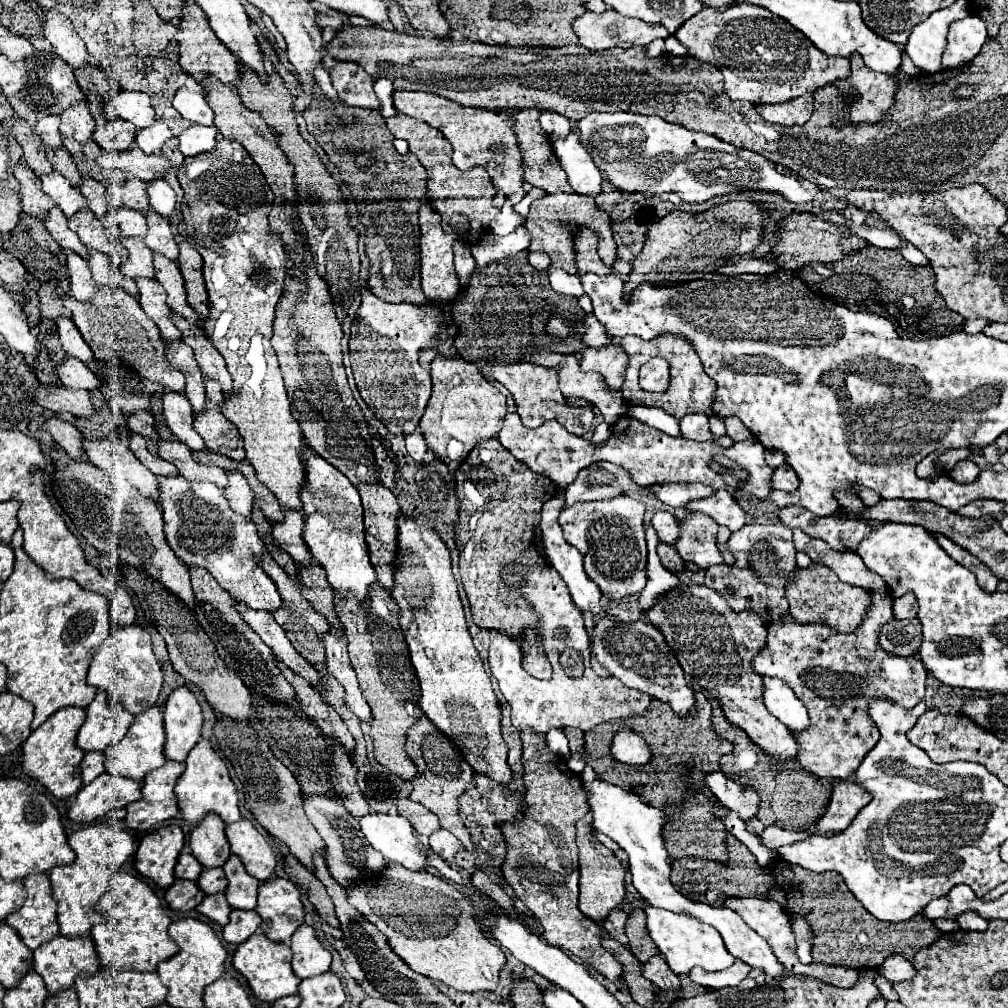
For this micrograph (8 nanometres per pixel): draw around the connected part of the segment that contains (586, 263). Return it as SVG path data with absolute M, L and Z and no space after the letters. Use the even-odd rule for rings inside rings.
M564 224L566 230L572 232L574 236L574 250L576 250L576 268L578 276L594 272L598 276L608 276L612 274L612 268L606 266L598 258L598 232L586 228L586 226L576 226L576 224Z

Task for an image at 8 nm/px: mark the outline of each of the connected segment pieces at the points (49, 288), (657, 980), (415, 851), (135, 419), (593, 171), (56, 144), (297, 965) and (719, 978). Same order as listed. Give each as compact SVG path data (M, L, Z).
M68 280L66 282L40 282L40 314L44 318L56 320L60 316L68 316L70 312L62 306L62 298L70 296Z
M660 954L656 958L650 958L644 966L642 966L644 978L648 978L650 982L654 982L660 990L670 992L670 994L678 994L680 990L680 978L668 970L666 960L660 958Z
M366 814L360 818L366 840L388 860L408 870L420 872L426 868L426 854L418 842L418 834L410 820L390 814Z
M140 410L140 412L132 412L128 414L128 428L136 434L142 434L148 442L148 450L152 454L158 454L158 432L156 432L156 426L154 426L154 416L146 410Z
M572 130L568 136L552 140L552 150L560 160L560 166L568 174L568 182L578 194L596 196L600 194L602 174L594 166L594 160L586 148L578 142L578 130Z
M46 116L46 118L38 120L38 124L34 126L34 132L50 148L62 148L62 138L60 138L58 126L60 126L60 116Z
M302 924L290 944L294 958L292 958L292 970L298 978L310 978L314 974L322 974L330 970L332 954L326 952L322 942L316 936L316 930L308 924Z
M735 960L732 966L718 972L707 972L702 970L702 968L692 968L690 970L690 978L696 984L702 984L702 986L724 988L724 986L738 986L750 974L750 970L752 968L746 966L746 962Z

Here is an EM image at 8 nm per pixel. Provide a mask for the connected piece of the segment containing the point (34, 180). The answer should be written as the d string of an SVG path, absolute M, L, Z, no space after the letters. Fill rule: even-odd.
M24 164L14 166L14 176L20 182L20 198L22 198L22 208L26 214L44 220L48 210L52 210L56 204L42 192L40 188L40 178Z

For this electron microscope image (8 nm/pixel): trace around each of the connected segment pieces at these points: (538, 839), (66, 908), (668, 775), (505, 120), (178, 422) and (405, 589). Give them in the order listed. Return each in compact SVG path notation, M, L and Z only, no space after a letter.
M524 730L522 746L528 806L522 822L506 822L502 826L508 844L506 862L502 866L504 878L514 888L516 896L540 920L548 944L578 956L608 980L618 982L622 978L622 964L602 948L602 928L578 910L576 822L588 814L580 778L578 774L566 770L566 760L562 756L548 750L544 734Z
M90 822L84 824L78 832L72 832L68 836L68 844L76 852L76 862L50 870L50 884L58 902L58 926L60 934L64 936L88 936L92 924L104 920L98 912L92 910L92 906L98 902L100 894L108 890L110 874L120 870L130 854L134 854L134 840L126 830L112 828L104 822Z
M694 692L698 702L698 714L694 718L678 718L674 710L666 708L666 702L652 700L650 708L646 710L648 716L644 718L644 734L646 744L650 746L650 752L654 758L646 766L626 766L622 762L614 762L610 758L610 742L620 730L622 722L608 722L600 724L594 730L586 732L586 764L594 768L594 772L612 784L622 786L628 792L638 794L642 802L648 806L654 806L666 814L666 826L662 828L664 846L672 860L676 858L704 858L704 860L718 860L728 866L728 854L726 854L726 826L714 818L714 810L722 804L716 802L714 794L710 794L710 788L706 786L704 778L712 772L720 772L720 758L724 754L730 754L734 744L730 740L720 738L712 730L710 722L710 706L702 692Z
M394 92L394 106L412 118L418 118L434 128L438 128L452 144L452 162L458 170L470 170L474 166L482 166L492 176L494 186L512 198L512 204L518 204L524 198L524 168L522 168L522 152L518 146L518 138L514 134L514 112L518 108L510 110L484 110L484 108L468 108L460 106L452 100L446 100L438 94L428 92Z
M166 390L162 396L162 402L164 402L164 418L166 418L166 424L170 426L172 434L182 444L186 444L192 452L208 450L204 440L200 438L200 434L192 426L194 424L194 410L192 410L188 398L184 394Z
M400 518L398 520L398 564L396 566L398 568L394 572L392 598L400 606L400 626L404 630L408 650L410 650L410 660L416 668L416 676L422 688L422 698L420 698L422 712L428 716L428 720L436 728L440 728L462 750L462 756L478 774L484 774L498 784L510 784L512 770L506 762L508 746L500 730L500 720L502 720L500 704L492 690L490 678L484 670L482 658L478 656L478 650L474 648L470 632L468 632L464 608L462 608L456 582L454 582L454 574L452 574L450 550L446 548L446 544L440 540L440 536L432 528L420 524L418 520Z

